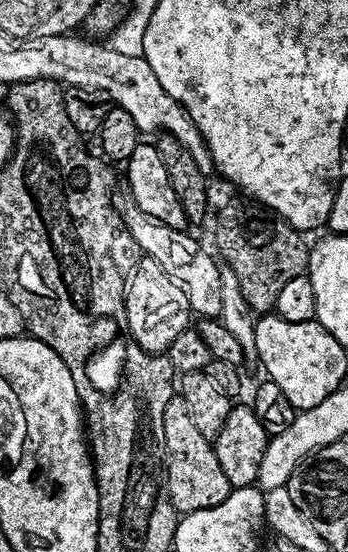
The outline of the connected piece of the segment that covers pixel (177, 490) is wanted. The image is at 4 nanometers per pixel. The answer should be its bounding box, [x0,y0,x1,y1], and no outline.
[163,395,232,515]

